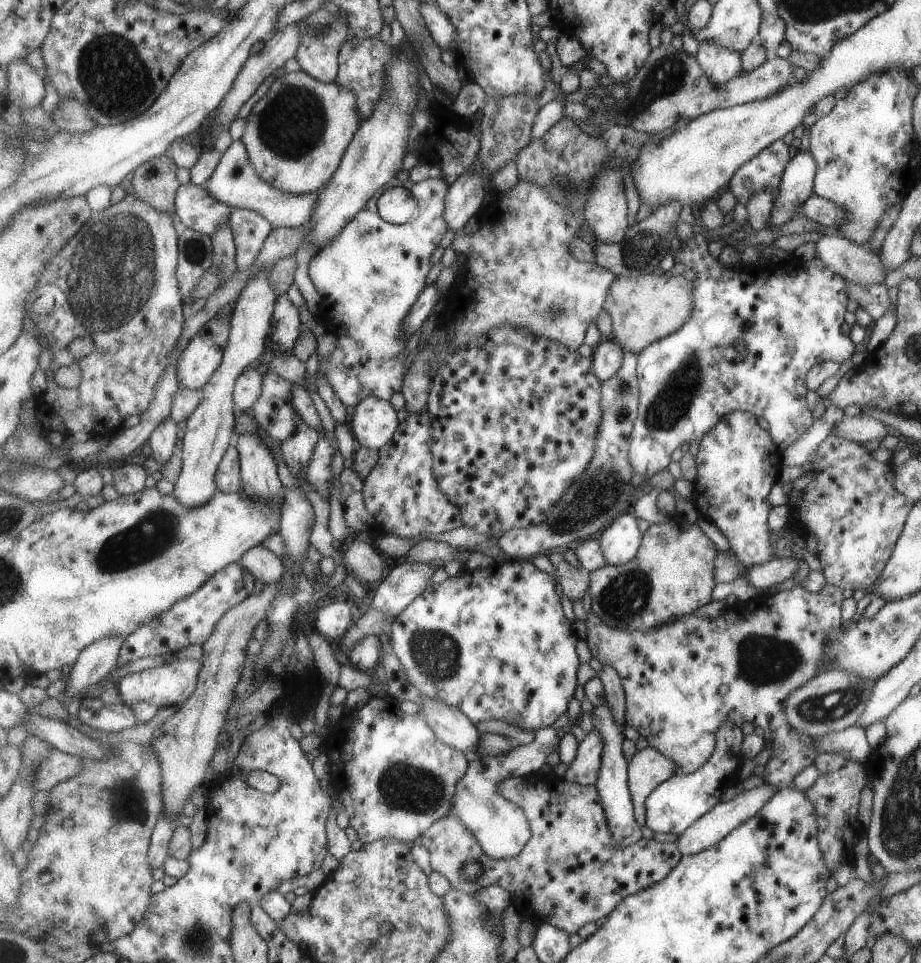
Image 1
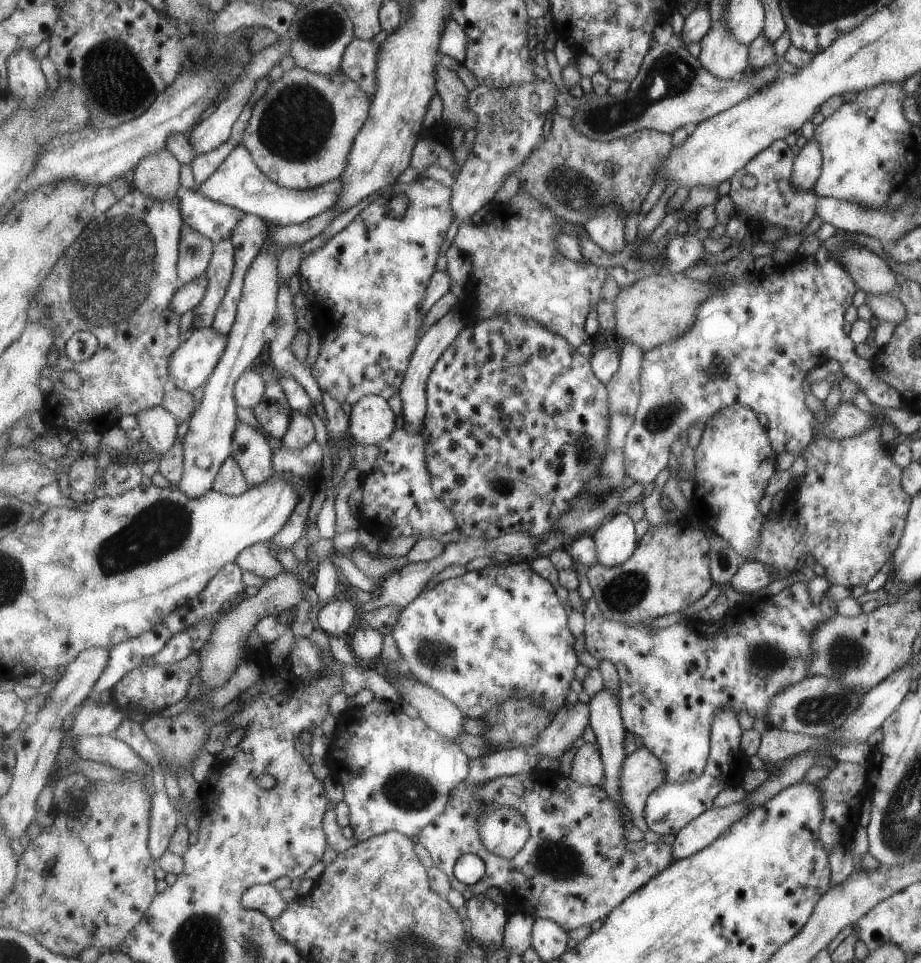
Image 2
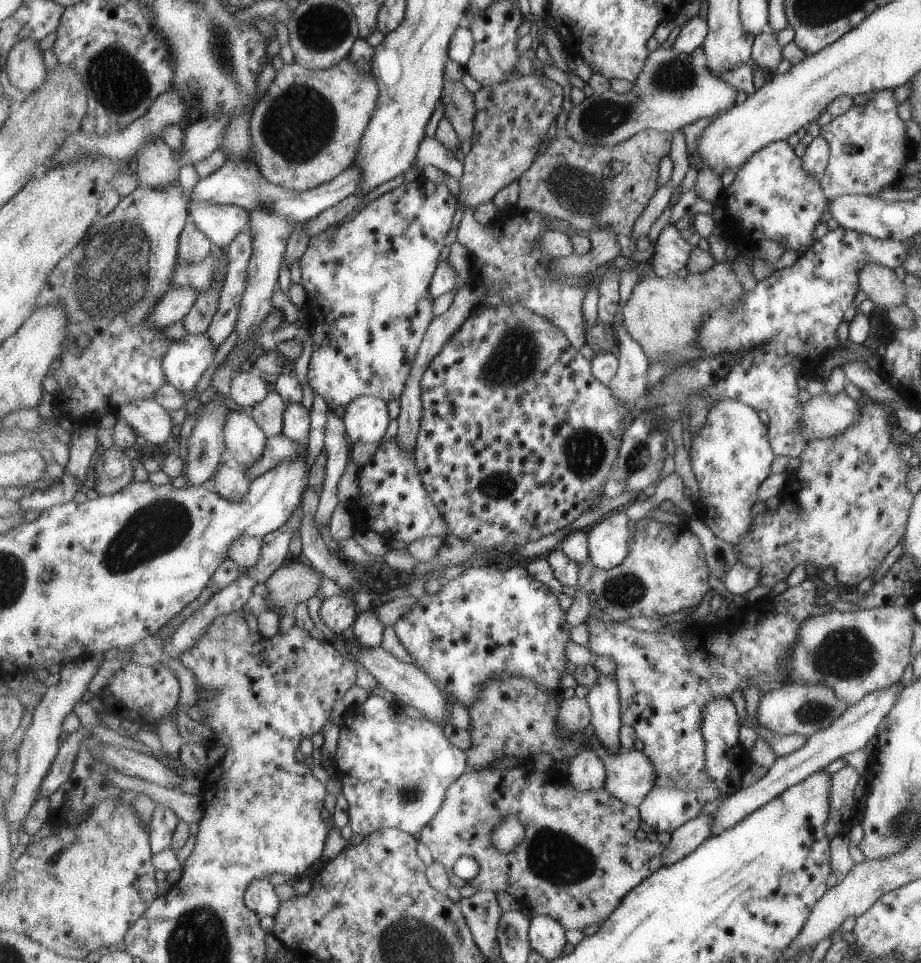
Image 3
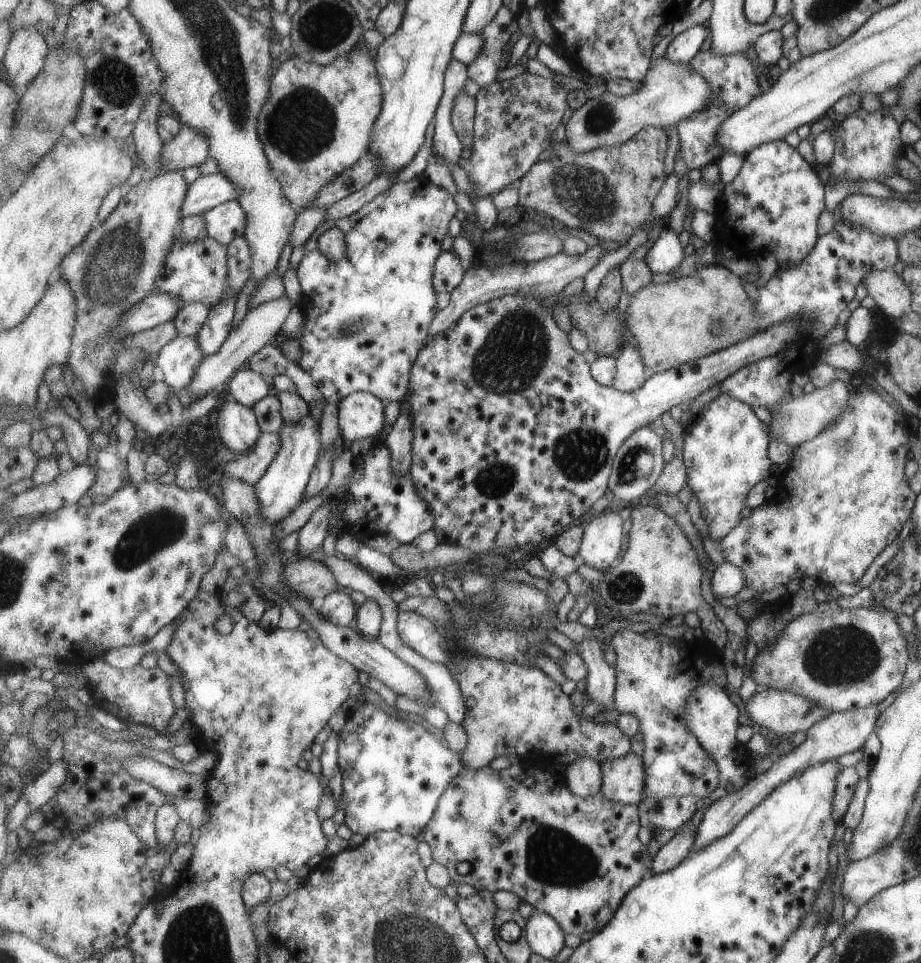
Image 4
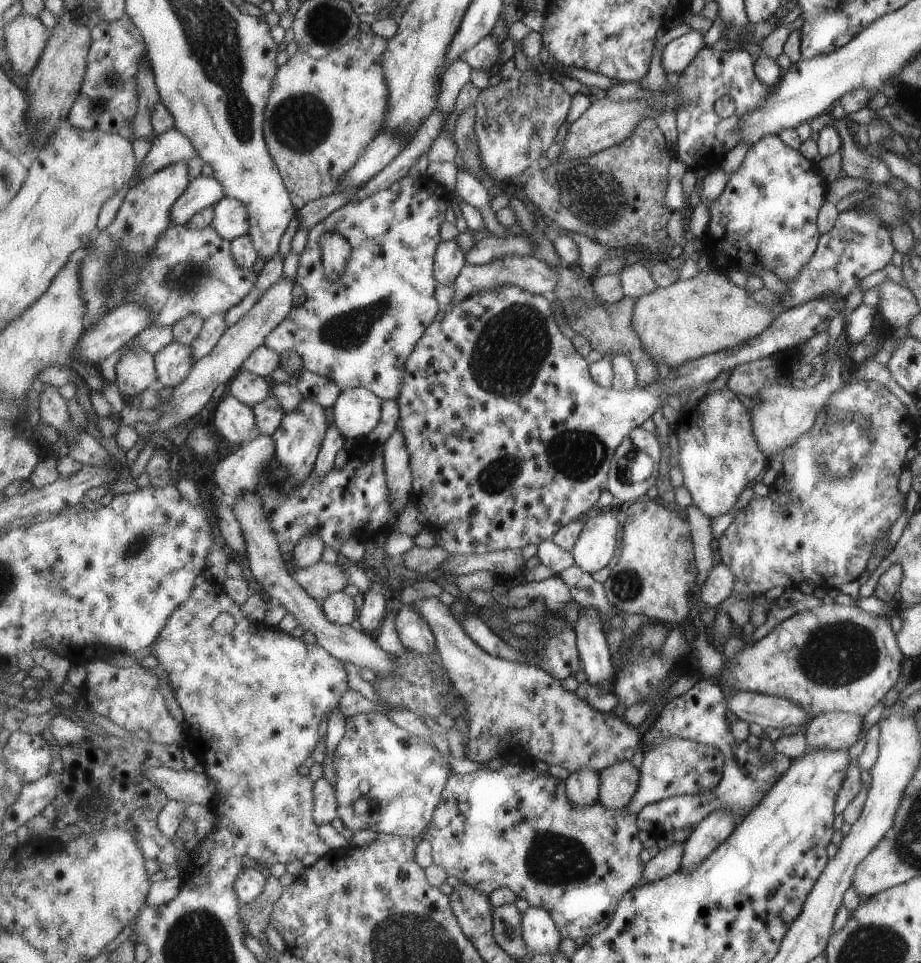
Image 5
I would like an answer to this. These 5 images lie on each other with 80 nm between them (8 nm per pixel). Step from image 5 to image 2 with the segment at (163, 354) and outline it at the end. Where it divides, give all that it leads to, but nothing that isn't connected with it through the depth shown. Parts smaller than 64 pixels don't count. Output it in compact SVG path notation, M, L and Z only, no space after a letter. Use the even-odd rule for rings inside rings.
M211 327L193 329L170 358L171 386L195 392L213 374L228 345L228 337Z

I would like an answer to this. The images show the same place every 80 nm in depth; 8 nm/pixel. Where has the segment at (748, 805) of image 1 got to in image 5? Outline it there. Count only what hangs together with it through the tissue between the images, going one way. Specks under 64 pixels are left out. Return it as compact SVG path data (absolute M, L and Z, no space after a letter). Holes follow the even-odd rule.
M685 842L682 844L677 843L666 849L659 850L658 853L646 863L637 886L641 887L647 883L657 882L658 880L669 878L672 874L677 873L681 866L685 845Z

